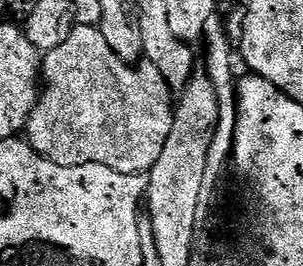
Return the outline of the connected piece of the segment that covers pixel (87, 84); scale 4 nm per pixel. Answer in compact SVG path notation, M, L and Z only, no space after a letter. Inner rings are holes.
M72 26L69 37L65 37L65 41L61 41L61 45L57 45L57 49L48 51L42 56L41 90L39 92L39 99L35 102L35 107L32 108L26 119L25 142L27 142L42 159L48 159L57 165L65 165L66 167L76 167L77 165L105 165L117 173L146 176L151 166L157 161L157 157L161 157L161 149L165 145L169 119L166 114L163 116L163 111L159 108L158 97L147 88L146 81L134 71L135 69L134 66L121 61L117 57L117 53L113 53L113 49L109 49L109 45L105 45L105 37L101 37L98 27Z

